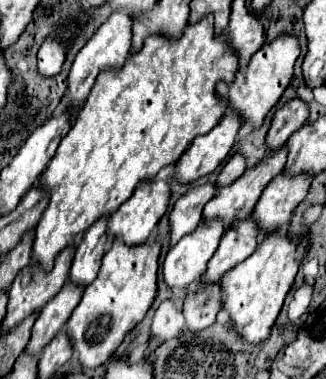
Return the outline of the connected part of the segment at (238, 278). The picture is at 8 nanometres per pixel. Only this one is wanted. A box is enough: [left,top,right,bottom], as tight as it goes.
[220,231,300,345]

